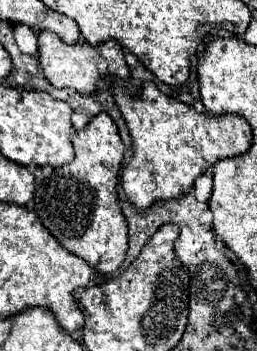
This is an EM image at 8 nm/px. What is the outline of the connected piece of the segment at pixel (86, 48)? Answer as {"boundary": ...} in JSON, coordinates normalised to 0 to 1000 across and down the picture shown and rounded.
{"boundary":[[[152,88],[144,123],[152,123],[152,185],[167,197],[167,214],[198,231],[198,242],[214,242],[230,254],[284,248],[307,265],[339,271],[346,259],[377,254],[385,231],[424,208],[447,219],[494,219],[502,214],[502,191],[479,168],[479,140],[440,111],[385,123],[377,134],[362,134],[331,117],[268,128],[268,123],[237,117],[237,105],[214,100],[206,88]]]}

